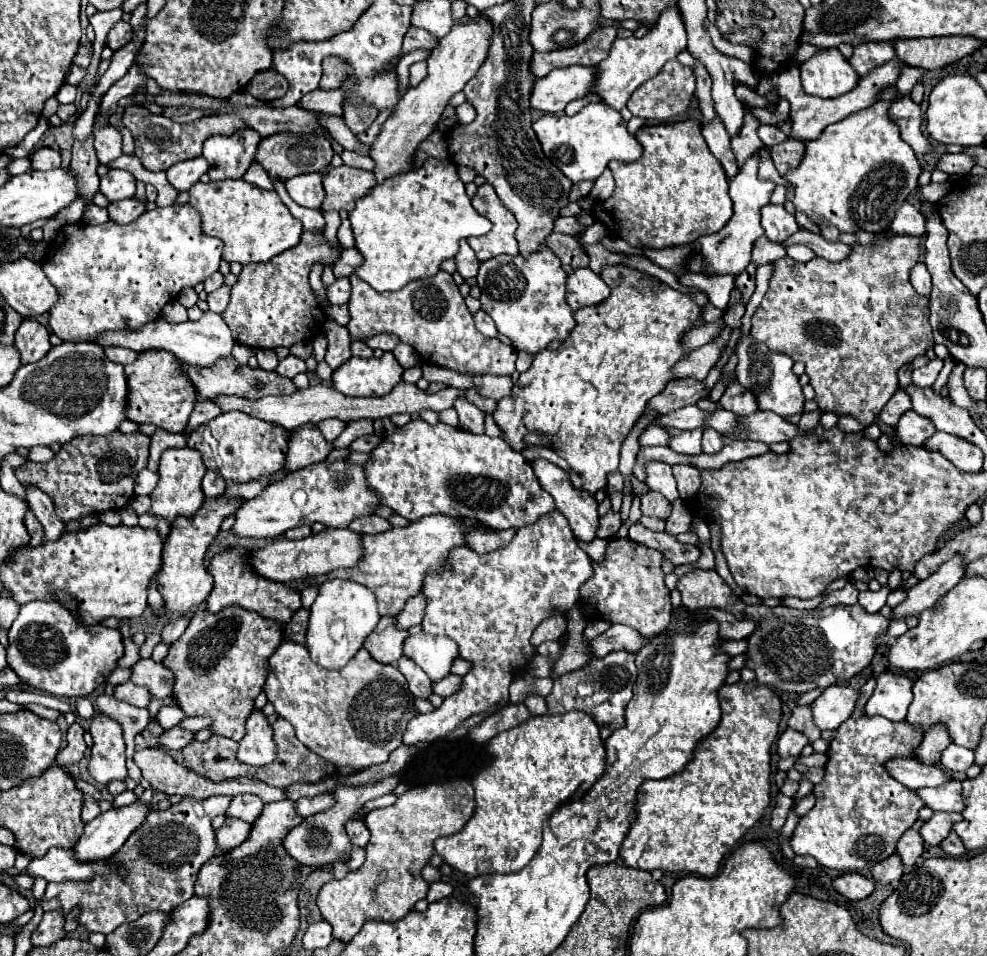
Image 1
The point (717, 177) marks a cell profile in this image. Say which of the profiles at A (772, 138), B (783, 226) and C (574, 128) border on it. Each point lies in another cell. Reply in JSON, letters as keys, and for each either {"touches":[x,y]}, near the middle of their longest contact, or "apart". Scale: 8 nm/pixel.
{"A":"apart","B":"apart","C":{"touches":[629,161]}}

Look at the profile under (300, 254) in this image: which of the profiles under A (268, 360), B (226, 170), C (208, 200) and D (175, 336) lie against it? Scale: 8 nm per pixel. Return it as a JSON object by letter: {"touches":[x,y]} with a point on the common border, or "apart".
{"A":{"touches":[265,349]},"B":"apart","C":{"touches":[277,254]},"D":{"touches":[228,326]}}

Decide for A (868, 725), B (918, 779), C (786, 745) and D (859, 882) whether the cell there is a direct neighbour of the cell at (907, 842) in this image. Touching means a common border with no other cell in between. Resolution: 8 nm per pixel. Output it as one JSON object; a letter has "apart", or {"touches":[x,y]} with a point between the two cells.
{"A":{"touches":[903,834]},"B":"apart","C":"apart","D":"apart"}

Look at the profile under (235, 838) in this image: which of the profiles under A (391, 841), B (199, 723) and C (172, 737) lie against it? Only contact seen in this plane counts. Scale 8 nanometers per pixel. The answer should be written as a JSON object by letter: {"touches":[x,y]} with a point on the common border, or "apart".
{"A":"apart","B":"apart","C":"apart"}

